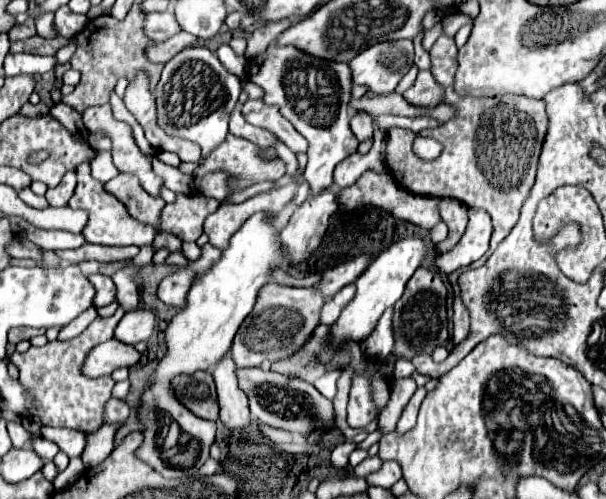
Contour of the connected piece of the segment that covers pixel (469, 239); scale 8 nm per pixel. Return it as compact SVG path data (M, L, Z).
M468 211L470 221L462 239L454 245L454 251L442 253L442 259L436 259L436 269L442 273L452 273L458 267L466 267L478 261L488 251L492 223L486 211Z

